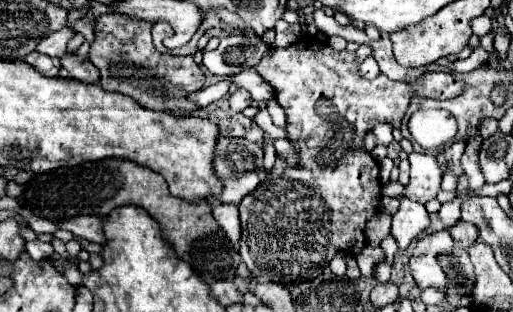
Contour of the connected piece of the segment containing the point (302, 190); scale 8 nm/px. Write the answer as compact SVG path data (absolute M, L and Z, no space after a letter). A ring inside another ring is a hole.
M304 36L304 40L300 40L300 42L294 42L294 44L290 44L288 48L276 48L276 46L272 46L270 50L268 50L268 54L266 54L266 58L262 58L262 62L258 62L258 66L254 66L256 68L256 72L274 88L274 98L278 100L278 104L286 110L286 116L288 116L288 126L286 126L286 132L288 132L288 140L294 144L294 150L298 152L298 156L300 156L300 162L298 162L298 166L288 166L284 160L276 160L276 164L274 164L274 168L272 168L272 172L268 174L268 178L266 180L262 180L260 182L260 186L252 192L252 194L248 194L242 202L240 202L240 220L242 220L242 242L240 242L240 256L242 256L242 260L244 260L244 264L252 270L252 272L256 272L256 264L262 264L262 272L270 272L270 274L274 274L274 282L280 282L284 288L288 288L290 284L298 284L298 282L310 282L310 278L314 278L314 274L326 274L326 270L328 270L328 260L334 256L334 254L338 254L338 252L346 252L346 254L358 254L360 250L362 250L362 246L364 246L364 224L366 224L366 220L374 214L374 212L378 212L376 208L380 208L380 168L378 168L378 162L362 148L362 140L364 140L364 134L368 132L368 130L372 130L374 128L374 124L378 124L378 122L388 122L388 124L392 124L392 126L400 126L400 120L402 120L402 116L404 116L404 112L406 112L406 108L408 108L408 104L410 104L410 96L412 94L416 94L418 90L422 90L422 94L424 96L430 96L430 98L438 98L438 100L448 100L448 98L454 98L456 94L460 94L462 92L462 80L456 80L454 76L450 76L450 74L446 74L446 72L426 72L426 74L422 74L416 82L396 82L396 80L390 80L388 76L378 76L378 78L374 78L374 80L364 80L360 74L358 74L358 66L360 66L360 62L364 60L364 58L368 58L372 54L372 48L368 46L368 44L362 44L356 52L346 52L346 50L342 50L342 52L336 52L336 50L332 50L326 42L322 42L322 40L318 40L318 38L312 38L312 36Z

